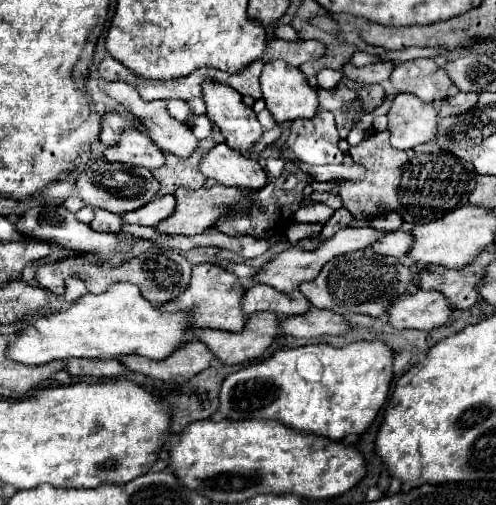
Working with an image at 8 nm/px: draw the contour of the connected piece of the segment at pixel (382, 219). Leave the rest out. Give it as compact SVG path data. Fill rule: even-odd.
M378 215L378 219L370 221L370 227L390 233L390 231L398 231L402 223L404 223L404 219L400 215Z

